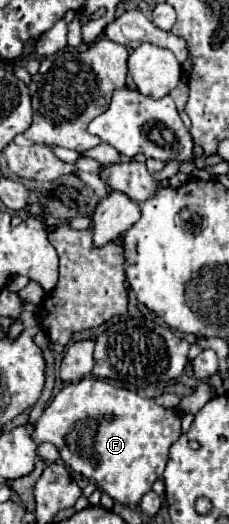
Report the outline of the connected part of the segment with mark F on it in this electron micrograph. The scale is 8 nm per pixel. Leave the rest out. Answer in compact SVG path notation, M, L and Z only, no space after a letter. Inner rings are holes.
M85 377L65 385L55 395L55 399L45 407L41 417L31 427L29 435L37 443L53 443L67 467L87 479L93 479L111 499L137 507L141 497L151 489L153 481L163 477L169 447L181 437L181 415L177 409L165 409L157 405L155 399L143 399L133 391L117 389L95 377Z

